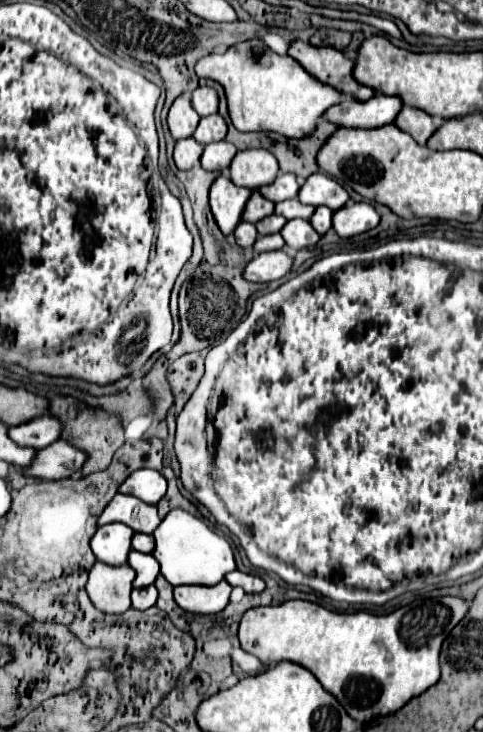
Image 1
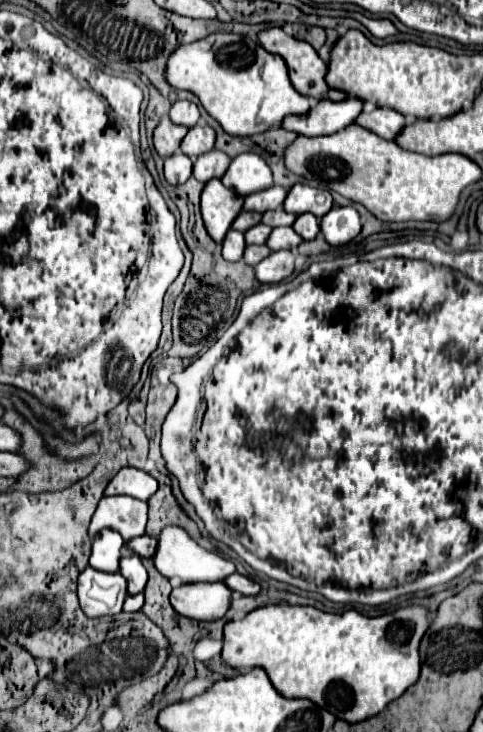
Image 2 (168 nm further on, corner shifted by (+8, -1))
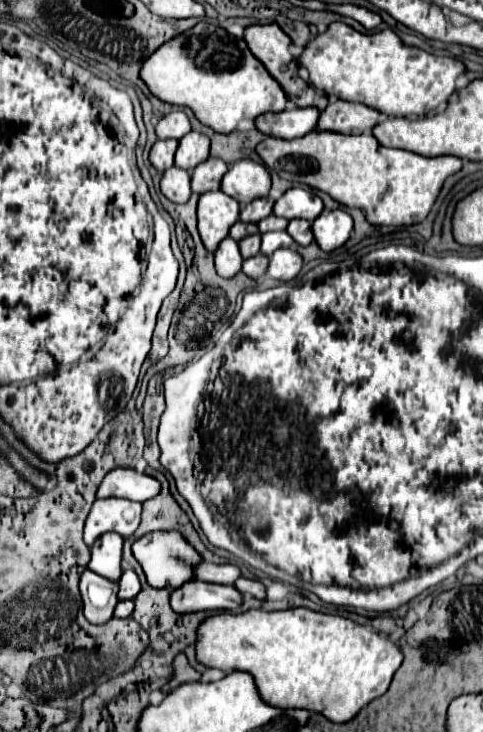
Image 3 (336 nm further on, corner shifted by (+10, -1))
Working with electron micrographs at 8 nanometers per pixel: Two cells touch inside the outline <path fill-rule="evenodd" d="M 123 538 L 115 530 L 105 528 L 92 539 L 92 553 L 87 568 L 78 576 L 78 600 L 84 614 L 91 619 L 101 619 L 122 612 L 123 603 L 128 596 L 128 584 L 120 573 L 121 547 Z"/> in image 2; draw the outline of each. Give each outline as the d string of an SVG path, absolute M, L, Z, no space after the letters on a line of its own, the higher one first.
M110 528L101 530L98 536L92 539L92 553L88 566L100 572L120 572L123 544L124 540L117 531Z
M87 565L78 576L78 600L84 614L101 619L122 612L128 584L120 572L100 572Z

